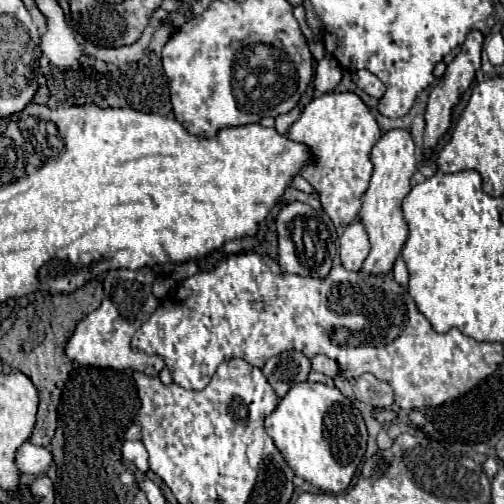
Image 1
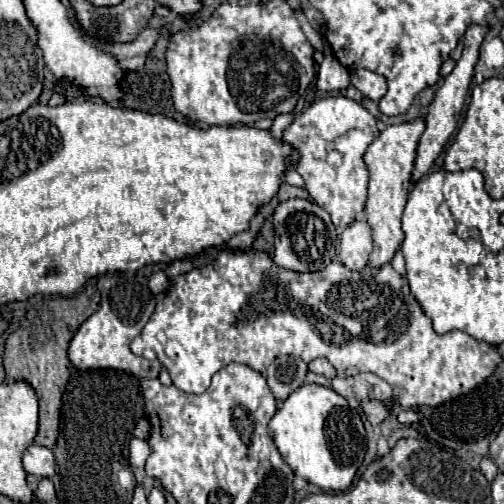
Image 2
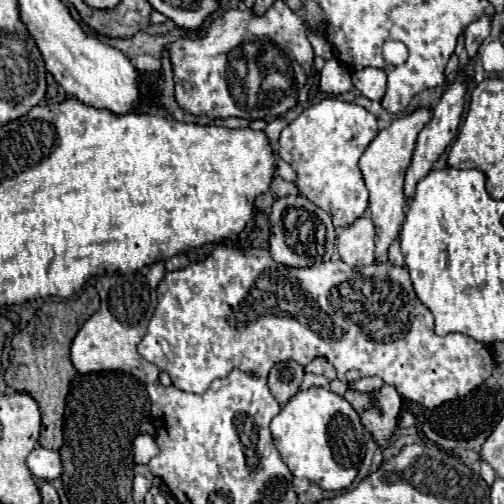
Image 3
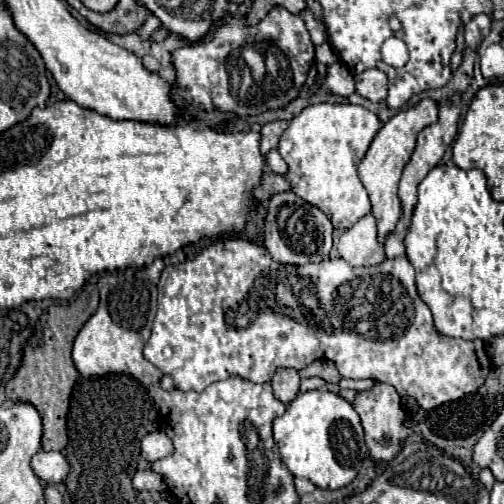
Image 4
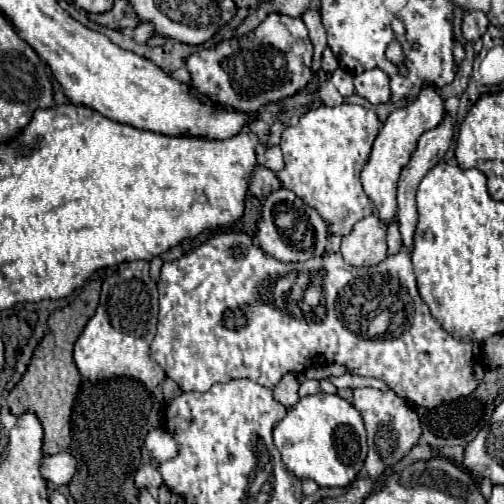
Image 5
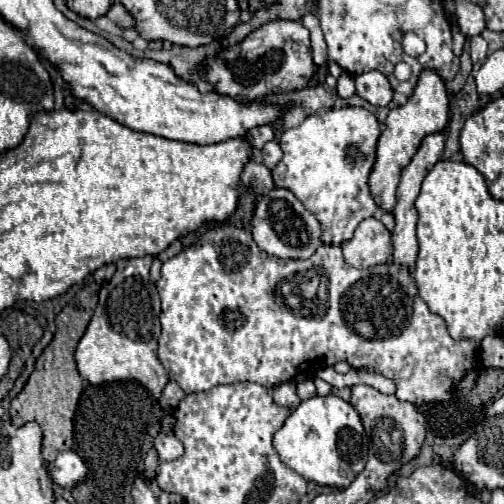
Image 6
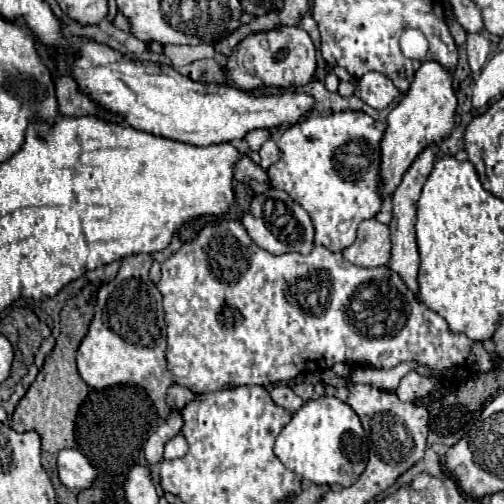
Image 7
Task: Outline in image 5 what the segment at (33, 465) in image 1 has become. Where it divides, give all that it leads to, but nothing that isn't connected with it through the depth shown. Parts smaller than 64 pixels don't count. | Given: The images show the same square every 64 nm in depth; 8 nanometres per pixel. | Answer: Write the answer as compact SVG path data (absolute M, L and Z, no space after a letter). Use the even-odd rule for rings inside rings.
M70 452L44 456L40 462L42 478L56 486L68 484L68 480L72 480L72 472L76 472L76 460L72 460Z

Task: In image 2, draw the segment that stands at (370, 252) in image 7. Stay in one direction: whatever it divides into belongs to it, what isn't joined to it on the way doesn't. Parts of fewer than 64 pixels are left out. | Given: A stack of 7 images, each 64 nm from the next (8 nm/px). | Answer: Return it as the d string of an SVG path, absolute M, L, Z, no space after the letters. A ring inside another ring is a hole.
M364 218L354 220L340 236L340 260L350 270L362 270L372 252L372 236Z

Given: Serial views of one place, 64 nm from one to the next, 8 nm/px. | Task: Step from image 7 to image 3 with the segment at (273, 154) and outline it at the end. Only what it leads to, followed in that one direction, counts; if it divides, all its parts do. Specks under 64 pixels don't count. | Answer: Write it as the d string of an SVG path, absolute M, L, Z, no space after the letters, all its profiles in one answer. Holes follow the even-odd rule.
M278 158L276 166L278 166L278 176L280 178L284 178L286 182L296 182L296 172L290 168L290 164L286 164L282 158Z

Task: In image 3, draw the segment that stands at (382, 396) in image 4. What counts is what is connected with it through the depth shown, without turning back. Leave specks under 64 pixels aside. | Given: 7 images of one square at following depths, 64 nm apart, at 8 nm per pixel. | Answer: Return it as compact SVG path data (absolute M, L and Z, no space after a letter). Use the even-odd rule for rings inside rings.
M392 386L380 388L376 394L376 404L362 414L362 424L366 430L370 430L378 442L388 444L388 438L394 434L394 428L398 424L398 414L402 400L398 392Z

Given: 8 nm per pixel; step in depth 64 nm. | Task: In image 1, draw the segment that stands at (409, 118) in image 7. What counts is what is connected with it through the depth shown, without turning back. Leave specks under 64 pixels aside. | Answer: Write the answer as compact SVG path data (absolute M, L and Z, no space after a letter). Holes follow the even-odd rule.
M390 130L386 132L380 142L372 150L374 172L370 178L370 186L362 196L360 208L360 222L364 224L368 238L370 238L370 254L362 264L362 272L368 274L386 274L392 272L396 258L402 254L402 246L408 238L408 226L402 214L402 200L410 192L410 178L416 170L416 146L412 134L406 130Z

